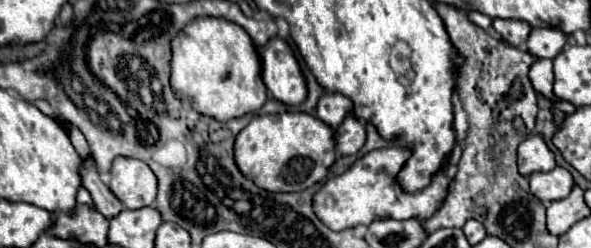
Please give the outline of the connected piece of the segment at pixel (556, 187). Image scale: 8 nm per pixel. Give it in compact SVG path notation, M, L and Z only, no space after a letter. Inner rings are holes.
M554 167L548 173L532 173L530 177L530 189L542 203L552 203L558 199L568 197L574 179L568 169Z

